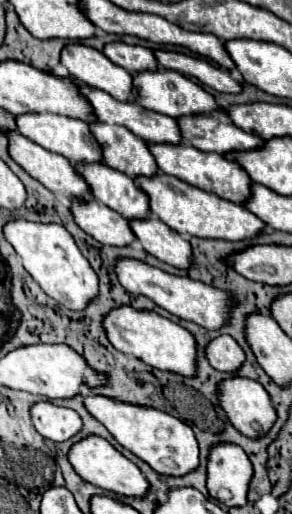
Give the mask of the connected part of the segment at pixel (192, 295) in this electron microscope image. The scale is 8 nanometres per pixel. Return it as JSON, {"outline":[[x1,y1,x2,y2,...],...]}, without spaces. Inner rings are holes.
{"outline":[[118,258,114,272,120,280,120,284,132,292,132,294,142,294,148,296,150,300,154,300,160,308,168,310,170,314,182,318,182,320,190,320,196,322,202,328,220,328,226,322,228,316,228,308,230,308,230,296,218,288,212,288,204,282,192,280,188,276,174,276,168,274,156,266,148,266,146,262,140,262,136,258]]}

